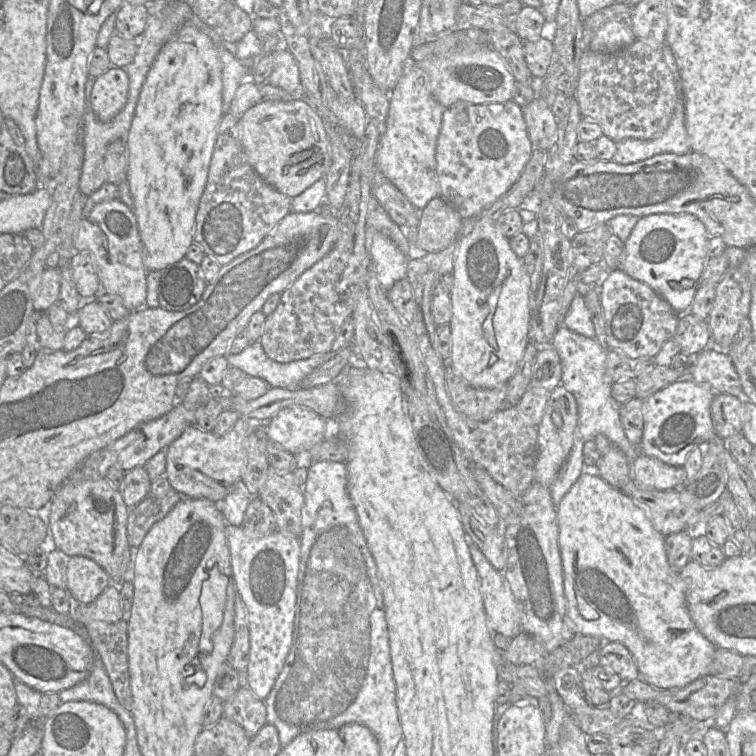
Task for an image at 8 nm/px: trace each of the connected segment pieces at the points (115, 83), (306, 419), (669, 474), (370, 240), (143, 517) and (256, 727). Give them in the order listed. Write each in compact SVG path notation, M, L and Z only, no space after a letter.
M111 67L95 79L89 105L100 121L110 121L125 106L128 90L129 78L126 70Z
M288 407L278 411L266 425L266 436L284 450L298 455L309 450L326 438L337 436L335 419L325 419L319 414L299 407Z
M638 451L637 458L631 463L631 478L642 488L663 491L678 489L686 473L683 466L669 465Z
M366 226L365 247L371 268L385 292L407 276L408 257L385 235Z
M171 489L162 498L148 495L130 508L127 521L127 538L131 548L137 549L151 527L162 520L185 496Z
M240 687L238 692L223 702L223 716L241 726L250 739L267 724L267 709L264 700L258 698L249 687Z

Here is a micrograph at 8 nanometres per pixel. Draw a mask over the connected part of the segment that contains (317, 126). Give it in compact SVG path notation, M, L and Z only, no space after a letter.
M260 101L243 114L238 123L248 163L266 183L290 199L328 172L331 165L329 138L324 123L307 102Z

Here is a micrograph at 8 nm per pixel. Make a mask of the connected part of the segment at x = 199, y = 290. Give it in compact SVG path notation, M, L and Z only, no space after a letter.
M183 258L162 270L159 305L168 311L187 310L200 301L206 286L200 266Z

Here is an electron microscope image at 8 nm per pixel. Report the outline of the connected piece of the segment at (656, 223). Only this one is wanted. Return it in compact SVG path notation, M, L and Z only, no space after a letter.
M652 214L641 217L625 244L625 258L620 267L632 278L639 280L662 296L680 316L689 313L699 280L707 261L710 236L705 225L692 214Z

